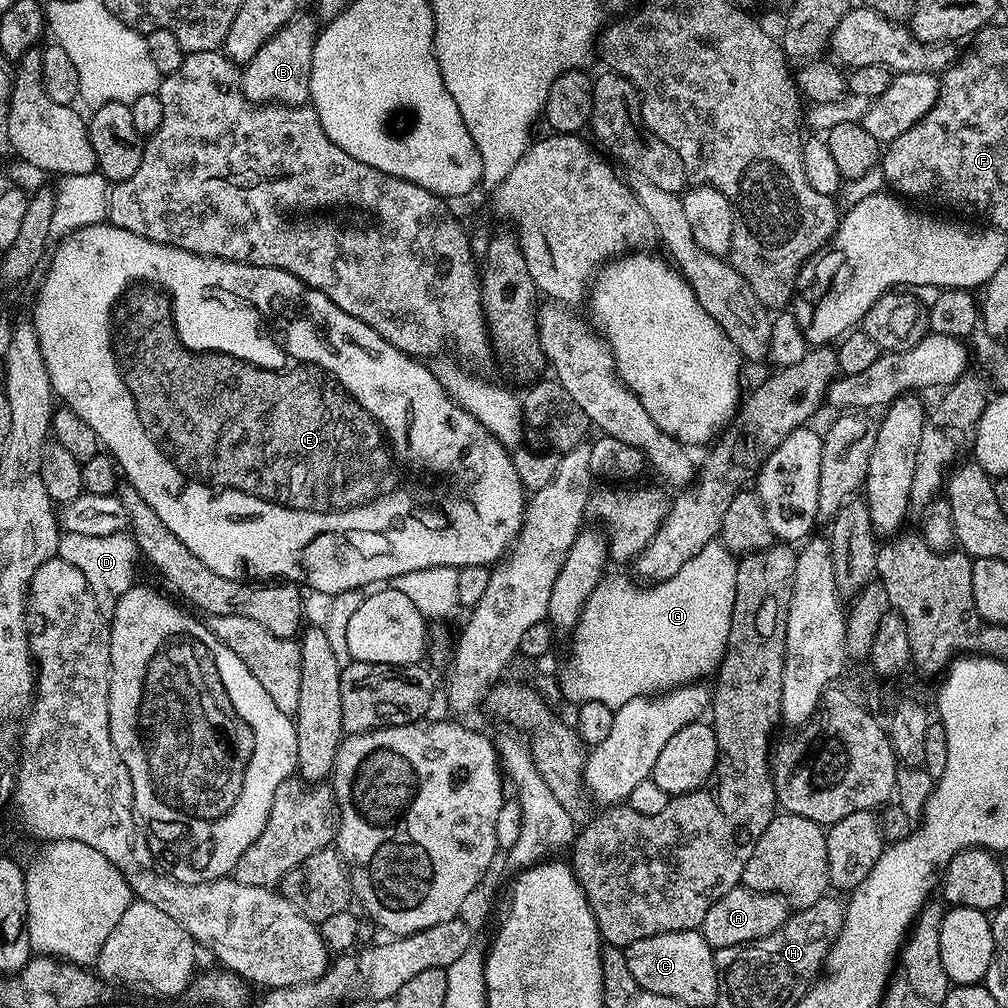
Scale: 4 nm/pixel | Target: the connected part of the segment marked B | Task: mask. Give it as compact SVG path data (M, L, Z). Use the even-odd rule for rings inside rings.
M297 14L293 20L286 22L264 43L262 50L250 58L250 62L240 72L240 88L252 104L286 104L289 108L298 108L311 101L310 70L312 69L312 47L318 35L318 20L312 14Z

